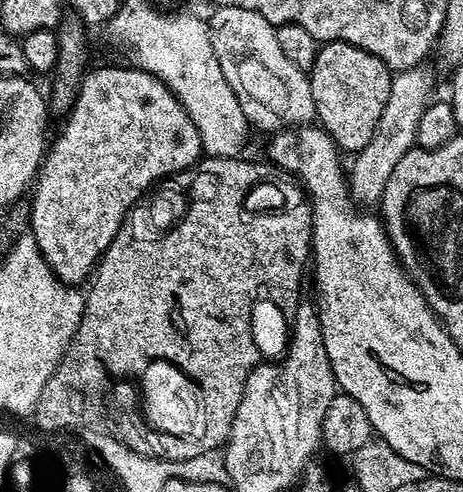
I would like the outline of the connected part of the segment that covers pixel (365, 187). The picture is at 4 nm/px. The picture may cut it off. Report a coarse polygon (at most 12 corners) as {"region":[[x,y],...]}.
{"region":[[427,66],[396,72],[369,146],[349,164],[356,205],[378,205],[432,103]]}

